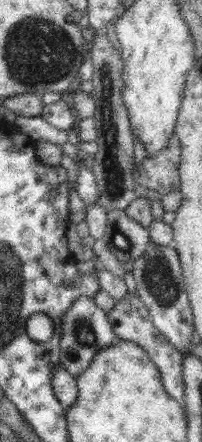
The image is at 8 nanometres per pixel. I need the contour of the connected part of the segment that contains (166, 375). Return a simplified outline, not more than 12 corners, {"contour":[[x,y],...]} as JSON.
{"contour":[[136,294],[106,315],[118,339],[150,355],[167,394],[182,404],[184,354],[153,326]]}

